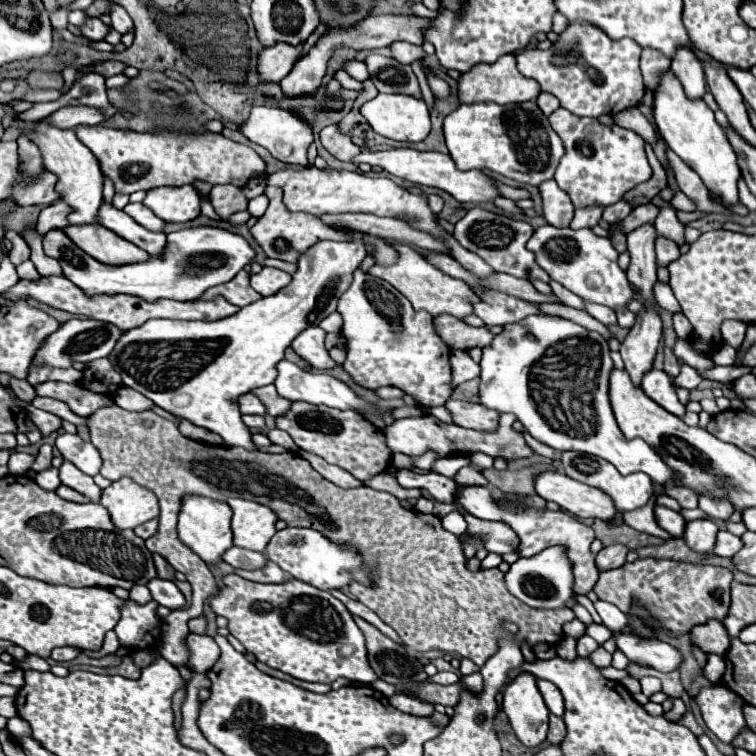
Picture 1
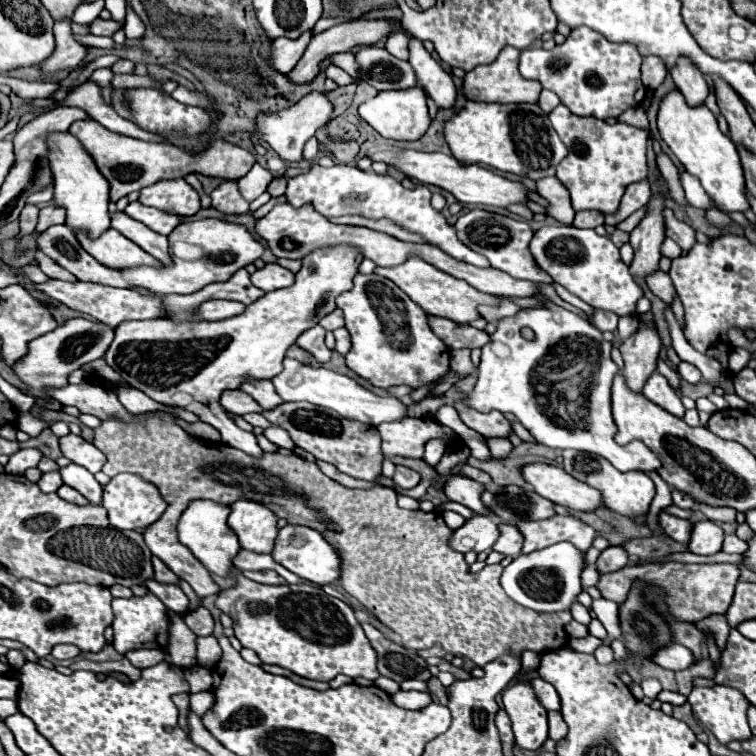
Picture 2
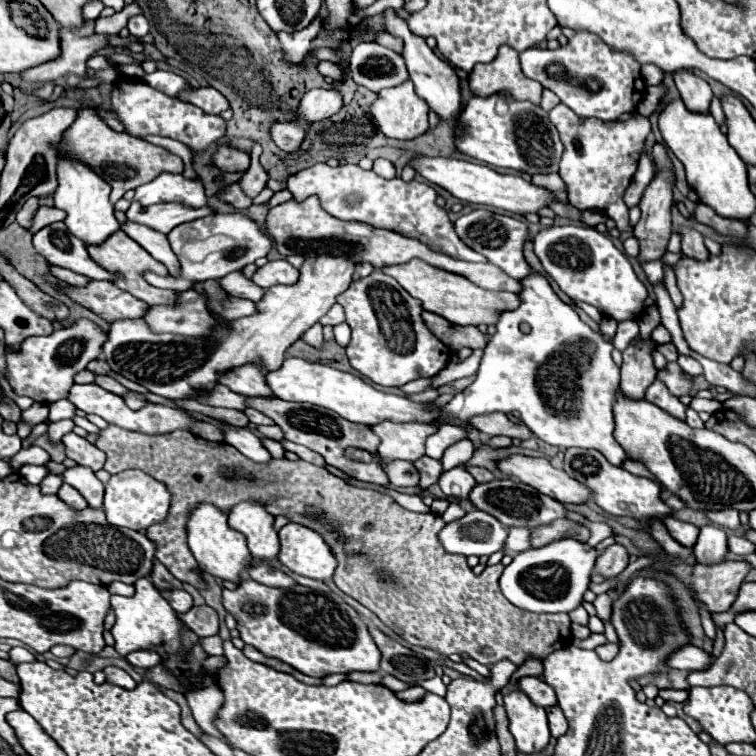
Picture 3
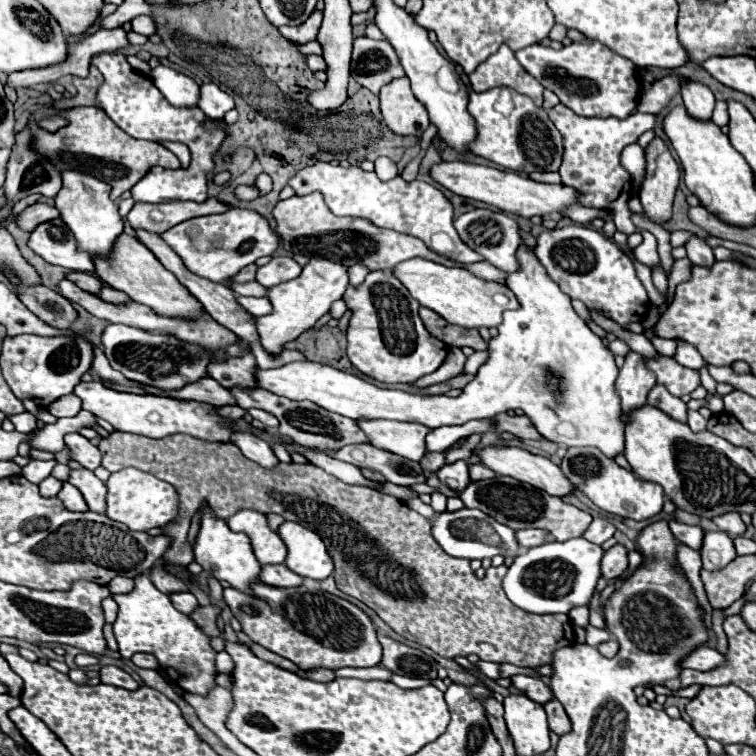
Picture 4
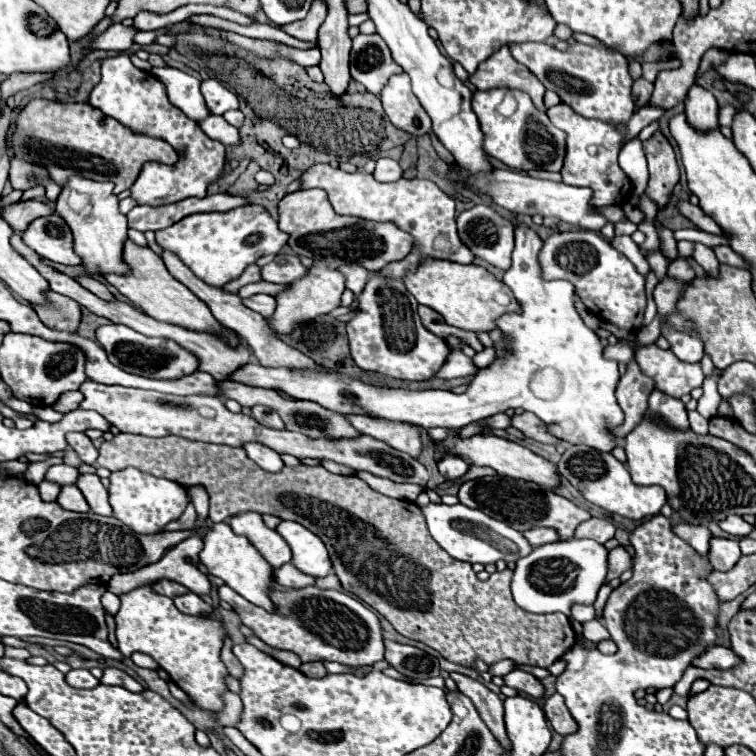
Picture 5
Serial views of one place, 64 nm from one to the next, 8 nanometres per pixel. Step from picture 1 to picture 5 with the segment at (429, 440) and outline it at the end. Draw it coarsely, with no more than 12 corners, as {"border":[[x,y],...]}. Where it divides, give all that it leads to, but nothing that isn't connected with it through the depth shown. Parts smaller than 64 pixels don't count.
{"border":[[346,416],[358,432],[418,456],[420,432],[404,422]]}

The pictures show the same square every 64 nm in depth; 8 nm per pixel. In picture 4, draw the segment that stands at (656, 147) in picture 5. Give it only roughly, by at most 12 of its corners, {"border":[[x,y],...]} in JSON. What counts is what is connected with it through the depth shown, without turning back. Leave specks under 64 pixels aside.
{"border":[[666,142],[646,148],[644,212],[658,224],[672,216],[678,164]]}

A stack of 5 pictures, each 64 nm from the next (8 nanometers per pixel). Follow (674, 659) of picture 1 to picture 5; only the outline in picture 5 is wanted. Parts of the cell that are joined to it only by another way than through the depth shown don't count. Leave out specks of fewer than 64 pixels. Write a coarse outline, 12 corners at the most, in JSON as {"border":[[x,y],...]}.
{"border":[[712,646],[696,666],[728,670],[740,656],[726,646]]}

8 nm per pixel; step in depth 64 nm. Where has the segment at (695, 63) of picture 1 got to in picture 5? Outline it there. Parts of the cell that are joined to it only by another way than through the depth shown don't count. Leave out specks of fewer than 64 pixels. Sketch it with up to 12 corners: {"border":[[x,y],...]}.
{"border":[[694,84],[684,104],[694,130],[720,128],[712,92]]}

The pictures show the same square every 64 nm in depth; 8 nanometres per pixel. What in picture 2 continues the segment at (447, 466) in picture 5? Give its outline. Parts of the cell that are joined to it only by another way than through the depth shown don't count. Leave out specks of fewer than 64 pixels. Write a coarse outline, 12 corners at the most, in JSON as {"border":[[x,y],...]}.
{"border":[[450,474],[442,490],[452,502],[488,512],[480,500],[484,486],[468,476]]}

